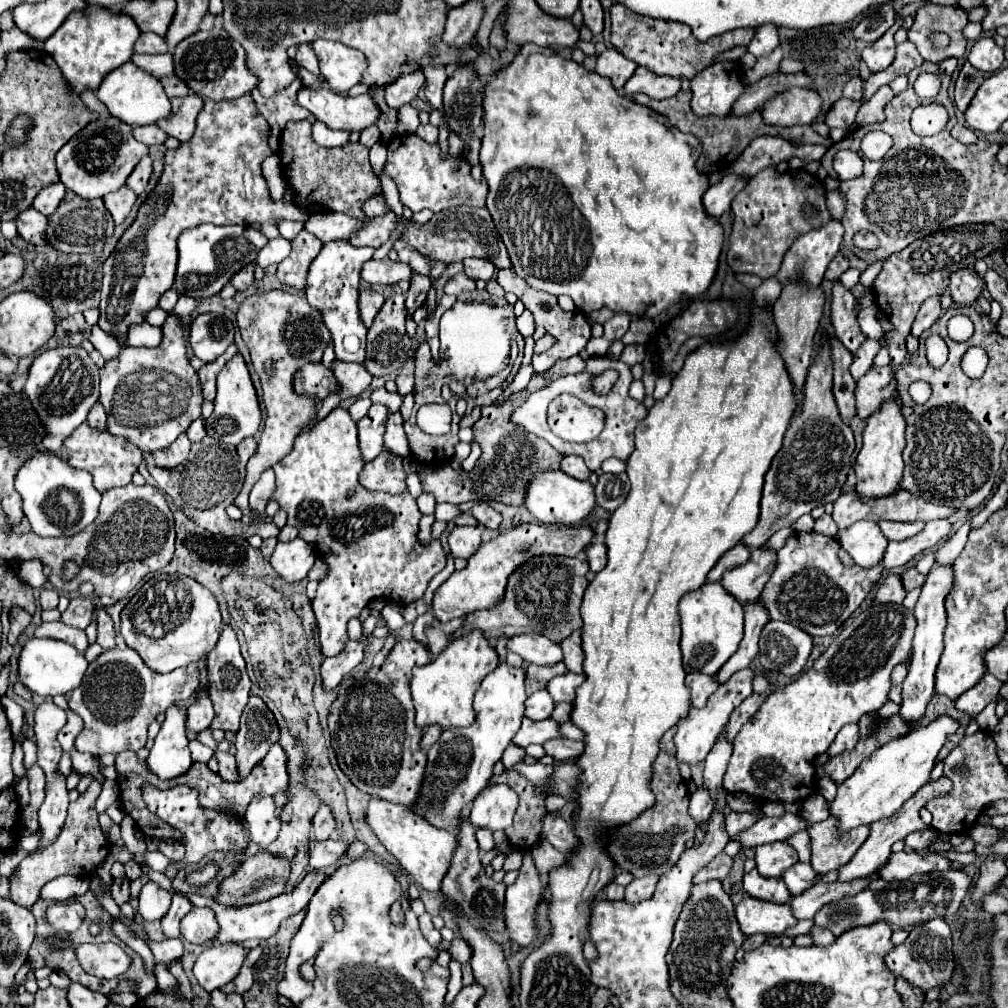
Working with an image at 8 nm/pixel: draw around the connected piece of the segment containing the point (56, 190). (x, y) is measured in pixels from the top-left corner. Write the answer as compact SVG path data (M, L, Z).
M54 183L54 185L50 185L38 193L32 207L38 209L42 215L50 217L52 213L56 213L60 201L64 199L64 193L66 193L66 187L62 183Z

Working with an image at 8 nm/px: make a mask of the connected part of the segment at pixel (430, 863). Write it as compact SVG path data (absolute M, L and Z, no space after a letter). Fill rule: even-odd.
M372 799L366 813L368 825L374 829L382 845L398 859L402 869L408 873L410 881L418 887L438 893L444 875L450 869L450 861L454 857L454 851L458 847L458 837L448 831L440 831L432 825L428 825L420 815L416 815L412 809L404 805L396 805L382 799Z

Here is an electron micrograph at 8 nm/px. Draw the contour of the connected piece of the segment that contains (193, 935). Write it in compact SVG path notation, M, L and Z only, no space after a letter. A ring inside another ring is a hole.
M194 907L184 919L182 919L182 937L186 937L190 943L202 945L216 937L218 923L214 917L214 911L210 907Z

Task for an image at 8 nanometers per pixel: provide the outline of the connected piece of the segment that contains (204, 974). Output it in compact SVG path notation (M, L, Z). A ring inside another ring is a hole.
M216 943L198 957L194 965L194 977L198 979L200 987L204 987L206 991L214 991L218 987L224 987L236 977L240 965L244 963L244 957L246 951L242 945Z

